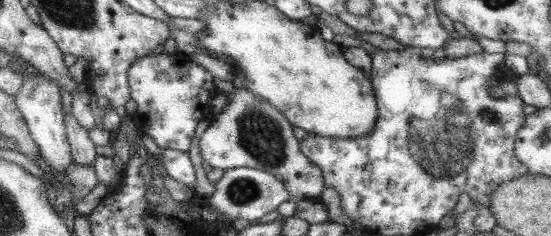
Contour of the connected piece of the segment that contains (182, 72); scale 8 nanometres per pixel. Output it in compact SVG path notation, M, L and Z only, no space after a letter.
M176 51L173 54L151 53L134 59L126 71L126 78L130 98L136 103L136 110L131 116L137 121L140 133L149 135L160 149L171 148L187 152L197 121L203 116L210 118L210 101L217 93L212 75L198 66L197 62L192 62L185 54Z

